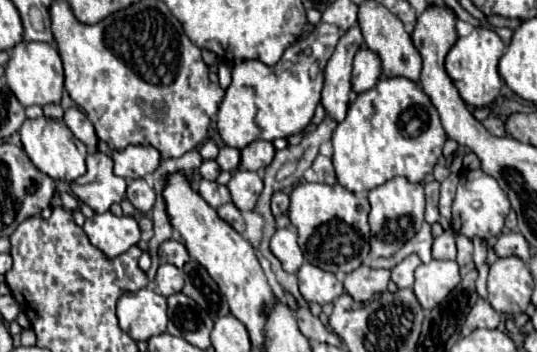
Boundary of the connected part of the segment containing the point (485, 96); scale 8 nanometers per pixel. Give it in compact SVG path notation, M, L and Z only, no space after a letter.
M475 27L467 37L459 37L457 43L451 47L451 51L447 53L447 61L445 61L447 73L453 79L455 87L459 89L461 99L469 107L487 107L497 99L503 85L497 73L497 63L499 57L503 55L503 49L505 45L493 29Z

